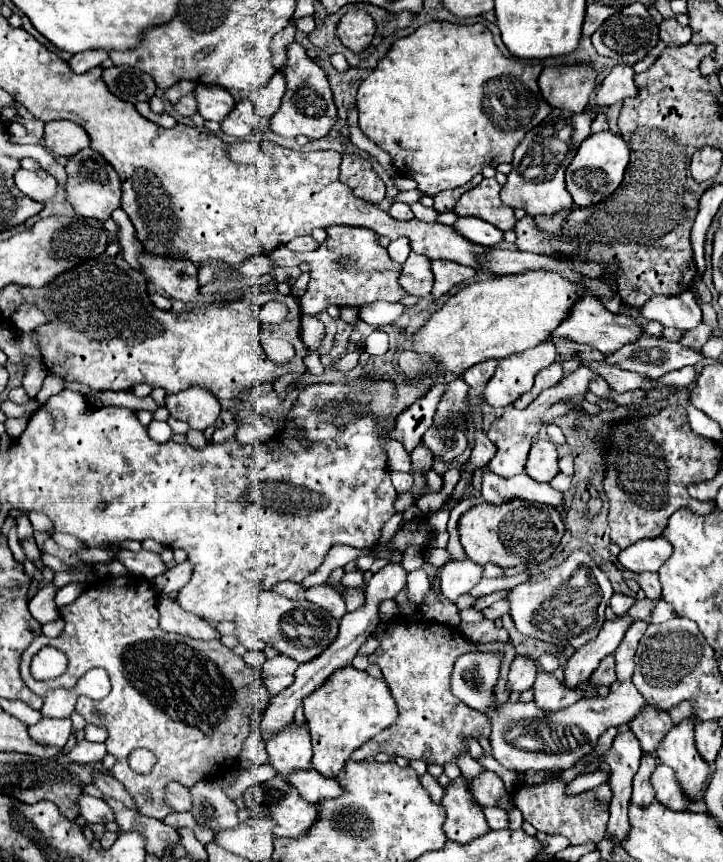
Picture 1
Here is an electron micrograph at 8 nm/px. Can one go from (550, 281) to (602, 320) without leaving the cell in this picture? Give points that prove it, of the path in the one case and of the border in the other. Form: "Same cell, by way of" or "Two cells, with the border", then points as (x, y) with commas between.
Two cells, with the border (552, 337), (554, 330), (570, 315), (574, 304), (580, 298), (590, 294)

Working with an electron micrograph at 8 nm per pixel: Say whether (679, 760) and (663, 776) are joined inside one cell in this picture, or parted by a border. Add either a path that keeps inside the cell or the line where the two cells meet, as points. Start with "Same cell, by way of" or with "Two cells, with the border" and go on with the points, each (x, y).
Two cells, with the border (659, 763), (675, 770), (675, 779), (681, 784), (682, 790), (688, 796), (695, 798), (701, 795)

